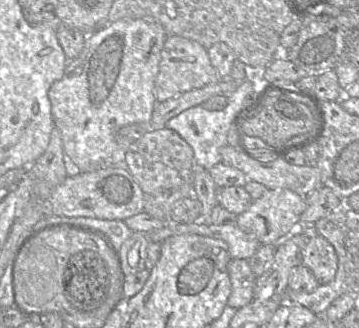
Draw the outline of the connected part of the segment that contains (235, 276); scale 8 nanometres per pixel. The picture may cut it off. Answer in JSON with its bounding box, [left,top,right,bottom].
[227,259,257,310]

